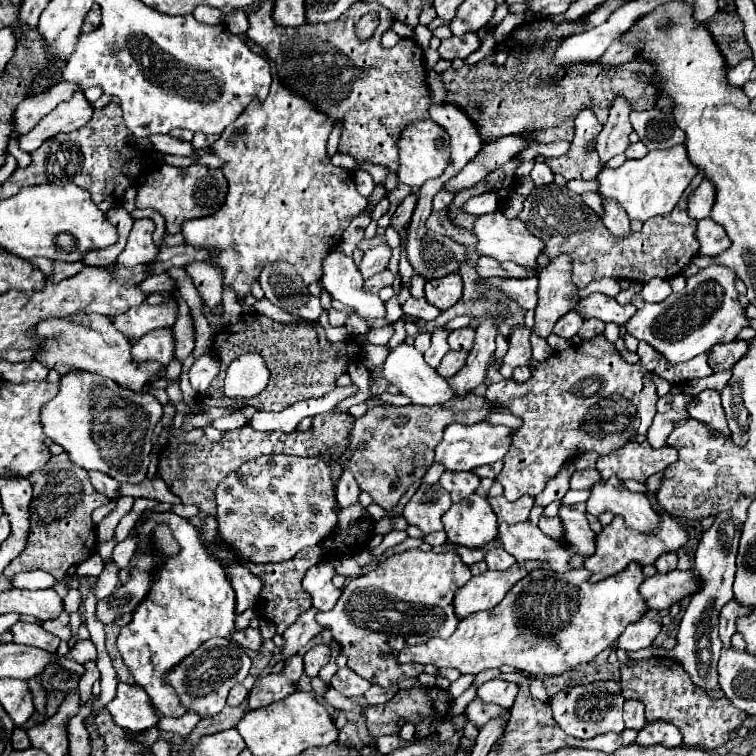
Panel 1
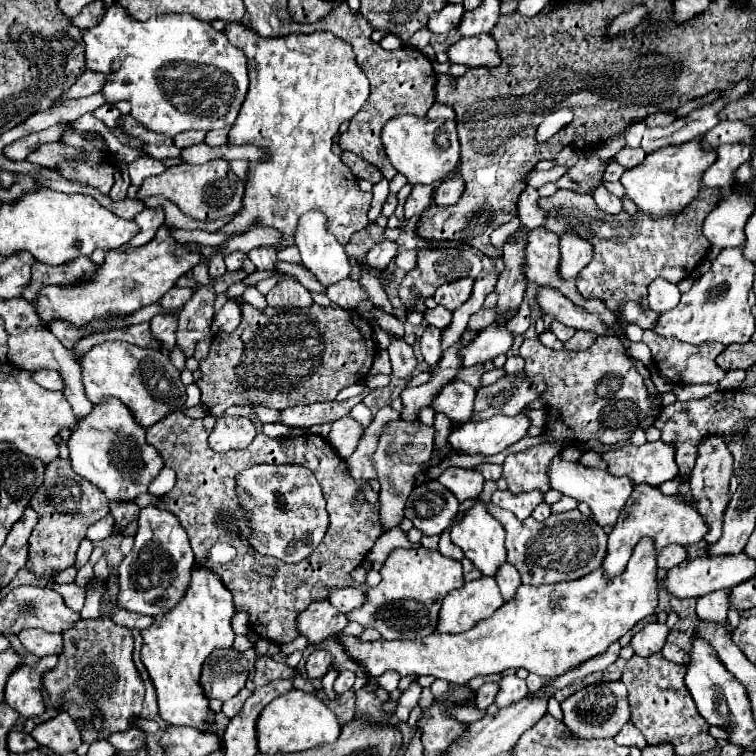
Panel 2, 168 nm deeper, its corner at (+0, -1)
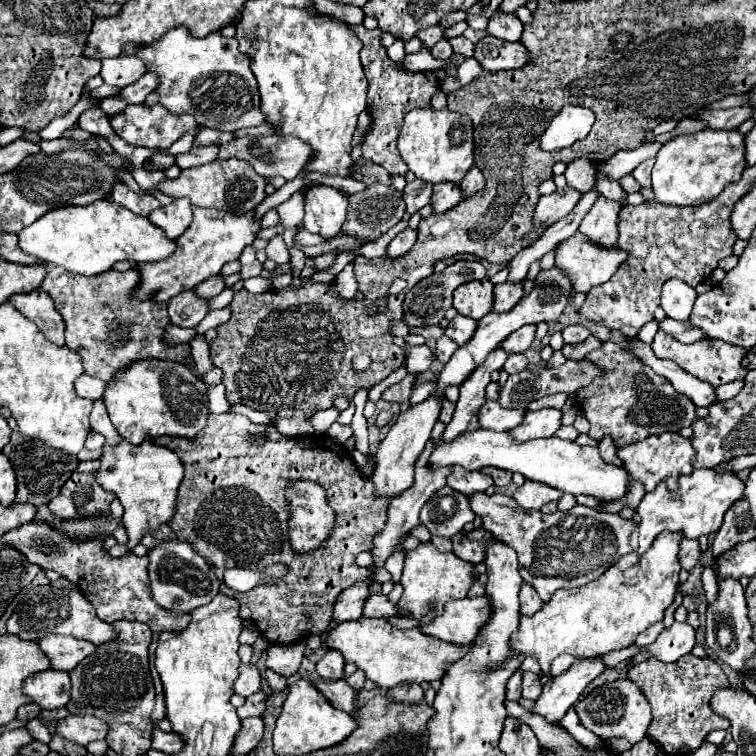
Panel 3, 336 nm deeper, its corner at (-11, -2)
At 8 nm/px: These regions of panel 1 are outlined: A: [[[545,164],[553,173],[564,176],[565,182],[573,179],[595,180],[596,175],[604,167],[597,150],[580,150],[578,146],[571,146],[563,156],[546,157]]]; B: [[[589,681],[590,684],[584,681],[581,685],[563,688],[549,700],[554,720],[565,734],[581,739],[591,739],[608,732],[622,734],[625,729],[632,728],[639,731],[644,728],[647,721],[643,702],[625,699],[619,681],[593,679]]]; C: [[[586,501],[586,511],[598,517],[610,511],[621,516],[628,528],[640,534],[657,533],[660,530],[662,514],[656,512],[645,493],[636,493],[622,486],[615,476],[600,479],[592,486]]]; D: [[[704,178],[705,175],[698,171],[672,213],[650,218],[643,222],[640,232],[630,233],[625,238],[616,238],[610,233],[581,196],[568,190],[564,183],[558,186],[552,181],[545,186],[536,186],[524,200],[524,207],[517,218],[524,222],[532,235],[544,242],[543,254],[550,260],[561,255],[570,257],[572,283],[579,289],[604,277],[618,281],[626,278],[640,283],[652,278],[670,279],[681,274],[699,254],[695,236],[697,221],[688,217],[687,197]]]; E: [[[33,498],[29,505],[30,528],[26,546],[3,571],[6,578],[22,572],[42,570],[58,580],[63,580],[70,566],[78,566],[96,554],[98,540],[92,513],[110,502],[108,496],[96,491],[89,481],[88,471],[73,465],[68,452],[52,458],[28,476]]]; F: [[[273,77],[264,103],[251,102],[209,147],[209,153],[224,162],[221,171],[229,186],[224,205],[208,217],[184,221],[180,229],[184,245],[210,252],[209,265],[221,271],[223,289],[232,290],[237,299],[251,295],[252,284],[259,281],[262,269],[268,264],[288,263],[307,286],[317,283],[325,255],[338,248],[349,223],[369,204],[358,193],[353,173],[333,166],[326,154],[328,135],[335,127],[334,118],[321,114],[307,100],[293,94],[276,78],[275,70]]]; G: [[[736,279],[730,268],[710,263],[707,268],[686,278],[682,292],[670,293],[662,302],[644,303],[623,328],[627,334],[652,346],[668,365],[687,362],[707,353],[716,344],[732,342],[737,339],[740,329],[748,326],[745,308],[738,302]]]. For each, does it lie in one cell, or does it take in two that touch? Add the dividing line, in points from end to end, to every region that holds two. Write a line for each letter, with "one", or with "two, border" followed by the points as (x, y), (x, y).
A: one
B: two, border (625, 699), (622, 704), (622, 718), (625, 728)
C: one
D: one
E: one
F: one
G: one

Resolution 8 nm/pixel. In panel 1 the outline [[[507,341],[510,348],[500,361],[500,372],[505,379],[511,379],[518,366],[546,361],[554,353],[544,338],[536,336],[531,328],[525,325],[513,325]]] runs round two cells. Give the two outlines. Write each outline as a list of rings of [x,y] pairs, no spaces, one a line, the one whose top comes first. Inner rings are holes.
[[[513,325],[508,336],[508,353],[503,357],[500,372],[505,379],[511,379],[518,366],[532,364],[531,328],[525,325]]]
[[[534,333],[530,335],[530,343],[532,346],[532,362],[539,363],[546,361],[554,353],[548,342],[544,338],[540,338],[540,336],[536,336]]]

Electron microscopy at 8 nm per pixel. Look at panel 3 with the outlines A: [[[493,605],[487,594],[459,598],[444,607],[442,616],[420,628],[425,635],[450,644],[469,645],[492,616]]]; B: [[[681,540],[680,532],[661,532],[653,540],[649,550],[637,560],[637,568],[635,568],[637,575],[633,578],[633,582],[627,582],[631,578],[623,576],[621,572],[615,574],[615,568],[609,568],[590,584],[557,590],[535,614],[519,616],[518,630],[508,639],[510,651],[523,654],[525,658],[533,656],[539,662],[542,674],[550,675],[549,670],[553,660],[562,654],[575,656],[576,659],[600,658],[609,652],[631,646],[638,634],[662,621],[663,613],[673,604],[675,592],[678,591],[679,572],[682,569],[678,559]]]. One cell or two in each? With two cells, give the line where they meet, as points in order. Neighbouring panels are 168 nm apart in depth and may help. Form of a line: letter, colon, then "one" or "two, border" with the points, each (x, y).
A: one
B: one

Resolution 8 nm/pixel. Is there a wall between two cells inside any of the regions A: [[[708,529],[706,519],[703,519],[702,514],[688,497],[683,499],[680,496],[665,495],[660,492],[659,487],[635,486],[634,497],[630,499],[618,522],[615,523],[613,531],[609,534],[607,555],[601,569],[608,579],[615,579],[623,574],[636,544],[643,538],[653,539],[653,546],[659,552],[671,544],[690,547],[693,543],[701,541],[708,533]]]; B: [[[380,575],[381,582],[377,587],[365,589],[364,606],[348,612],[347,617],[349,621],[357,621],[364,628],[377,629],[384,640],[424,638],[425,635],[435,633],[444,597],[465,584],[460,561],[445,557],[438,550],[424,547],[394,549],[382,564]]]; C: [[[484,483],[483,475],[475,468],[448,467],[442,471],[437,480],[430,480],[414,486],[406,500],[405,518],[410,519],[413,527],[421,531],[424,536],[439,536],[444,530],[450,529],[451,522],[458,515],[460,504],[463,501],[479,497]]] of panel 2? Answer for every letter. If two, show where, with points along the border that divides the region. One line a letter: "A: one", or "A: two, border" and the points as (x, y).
A: one
B: one
C: two, border (437, 481), (443, 484), (460, 503)

